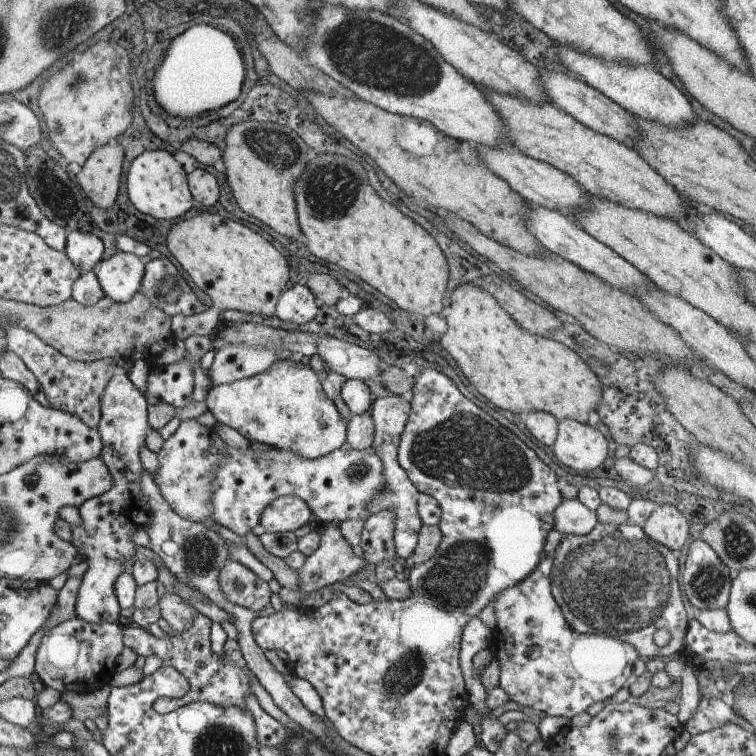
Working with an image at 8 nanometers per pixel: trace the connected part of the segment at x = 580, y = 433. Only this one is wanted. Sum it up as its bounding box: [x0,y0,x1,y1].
[551,419,608,472]

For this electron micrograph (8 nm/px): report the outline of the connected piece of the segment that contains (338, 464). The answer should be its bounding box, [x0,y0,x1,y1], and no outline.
[209,447,388,536]

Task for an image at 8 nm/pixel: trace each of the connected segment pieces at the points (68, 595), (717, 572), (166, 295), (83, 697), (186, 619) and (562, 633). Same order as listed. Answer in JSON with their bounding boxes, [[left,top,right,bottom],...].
[[38,577,82,636],[680,540,733,609],[140,258,207,318],[61,691,107,722],[159,592,200,633],[490,530,640,719]]

